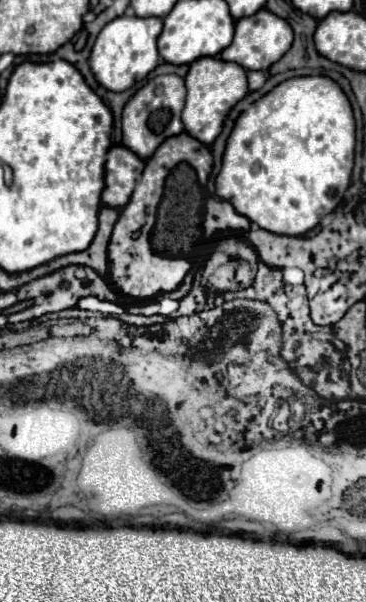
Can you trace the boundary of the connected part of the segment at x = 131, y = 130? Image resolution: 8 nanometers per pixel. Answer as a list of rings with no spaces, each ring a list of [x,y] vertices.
[[[159,75],[151,79],[143,89],[139,89],[123,109],[123,145],[129,147],[139,159],[147,161],[149,155],[165,141],[169,135],[179,135],[183,131],[181,111],[185,105],[185,83],[179,75]]]

